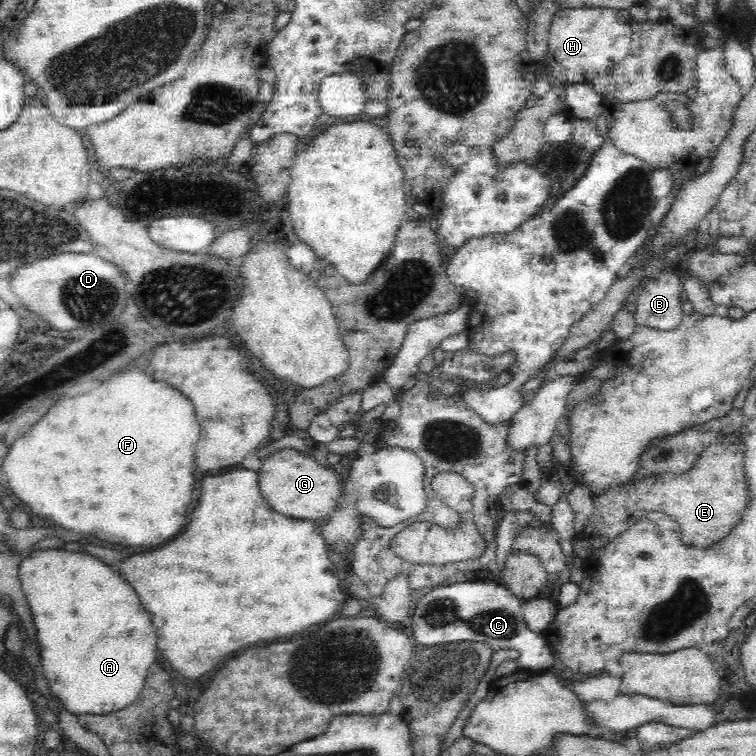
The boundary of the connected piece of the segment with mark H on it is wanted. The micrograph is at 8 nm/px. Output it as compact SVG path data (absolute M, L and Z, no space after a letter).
M590 6L560 10L552 18L549 34L552 60L559 64L551 67L550 78L555 84L564 85L591 84L606 76L630 52L632 38L618 10Z

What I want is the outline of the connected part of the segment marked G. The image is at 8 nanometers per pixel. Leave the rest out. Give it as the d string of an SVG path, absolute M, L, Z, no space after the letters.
M284 448L261 460L257 473L260 496L270 504L272 510L286 518L294 520L320 520L332 514L337 500L342 498L340 482L329 467L316 464L313 457L303 455L301 451Z

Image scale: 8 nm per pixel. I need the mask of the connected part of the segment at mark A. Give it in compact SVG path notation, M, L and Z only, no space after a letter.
M38 550L30 554L20 563L19 579L36 626L40 676L58 704L76 717L84 714L102 716L132 704L142 692L148 670L156 660L154 628L150 616L142 612L132 586L88 554L64 554L58 550Z

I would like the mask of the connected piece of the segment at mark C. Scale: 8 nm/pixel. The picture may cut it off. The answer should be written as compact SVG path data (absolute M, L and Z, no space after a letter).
M494 580L458 582L427 589L412 611L415 646L432 647L448 642L480 642L491 650L514 649L519 652L518 667L534 673L553 671L554 650L543 633L534 633L523 618L523 604Z

